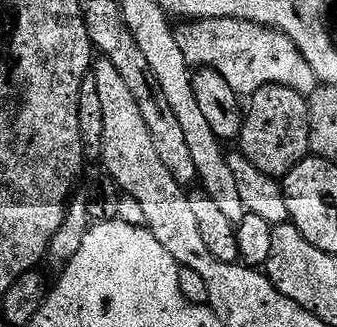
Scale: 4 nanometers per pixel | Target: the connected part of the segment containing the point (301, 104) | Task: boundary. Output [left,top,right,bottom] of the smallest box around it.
[239,84,309,178]

